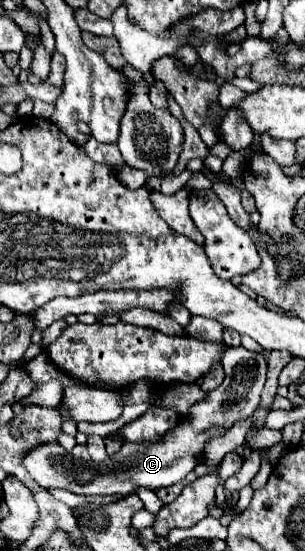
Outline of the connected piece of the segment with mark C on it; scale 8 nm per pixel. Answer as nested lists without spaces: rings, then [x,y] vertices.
[[[226,347],[224,357],[224,381],[176,423],[176,427],[164,433],[156,443],[124,443],[112,459],[102,463],[86,463],[76,459],[60,445],[42,445],[24,457],[28,473],[44,489],[66,489],[78,495],[132,495],[136,489],[160,489],[182,481],[196,465],[198,455],[204,451],[206,441],[224,435],[234,423],[250,417],[260,405],[260,393],[266,381],[266,359],[244,347]]]

